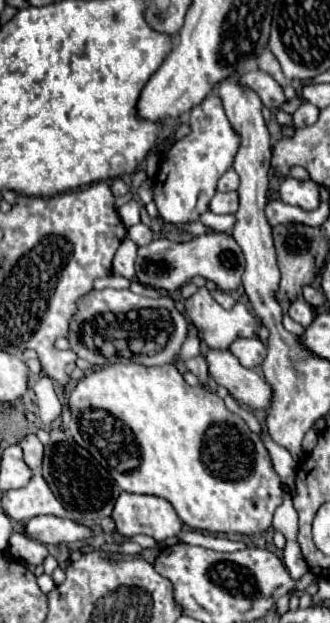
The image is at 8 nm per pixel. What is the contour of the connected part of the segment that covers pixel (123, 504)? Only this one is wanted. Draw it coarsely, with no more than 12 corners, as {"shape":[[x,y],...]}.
{"shape":[[120,493],[112,519],[122,535],[174,537],[182,521],[154,495]]}

